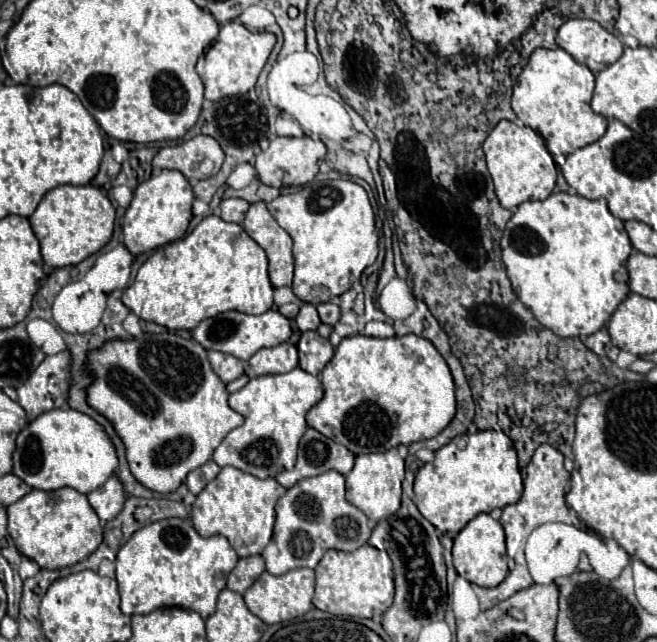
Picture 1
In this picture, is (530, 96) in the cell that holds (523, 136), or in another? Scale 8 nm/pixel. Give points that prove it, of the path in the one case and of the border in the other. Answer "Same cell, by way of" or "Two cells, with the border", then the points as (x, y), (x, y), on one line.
Two cells, with the border (519, 123), (539, 133), (544, 138), (550, 153)

